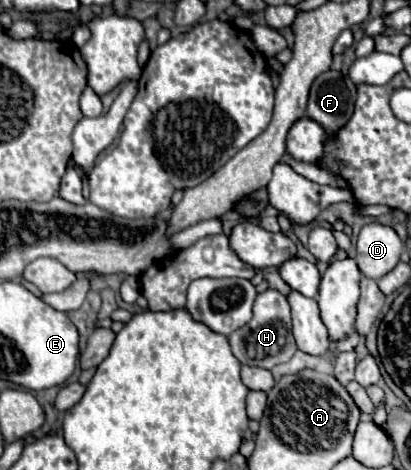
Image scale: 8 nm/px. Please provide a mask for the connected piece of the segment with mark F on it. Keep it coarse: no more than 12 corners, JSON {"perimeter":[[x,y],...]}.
{"perimeter":[[337,70],[311,86],[307,118],[335,140],[357,90]]}

